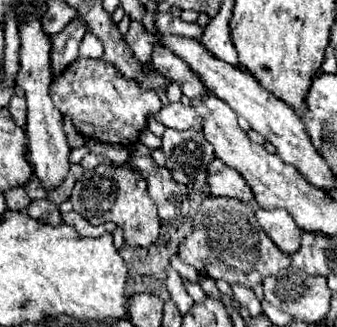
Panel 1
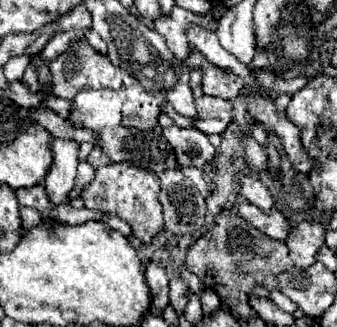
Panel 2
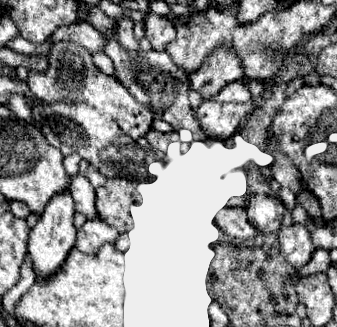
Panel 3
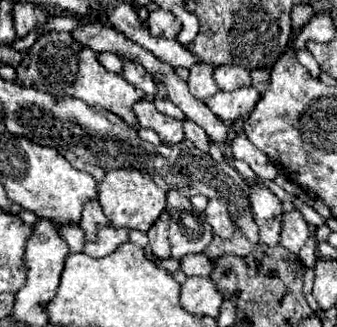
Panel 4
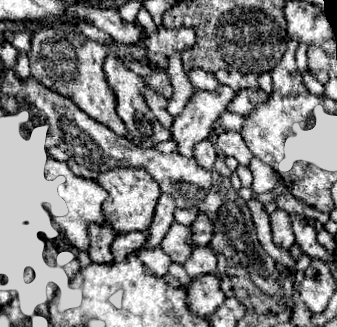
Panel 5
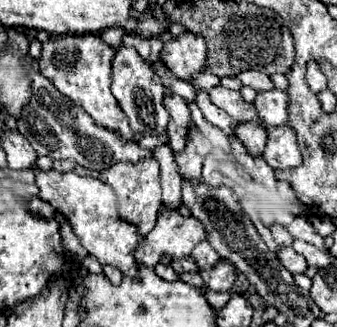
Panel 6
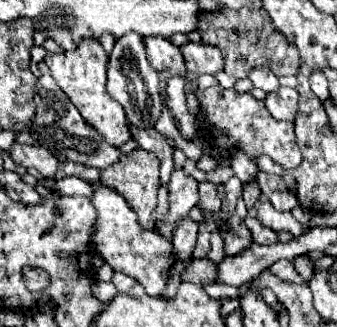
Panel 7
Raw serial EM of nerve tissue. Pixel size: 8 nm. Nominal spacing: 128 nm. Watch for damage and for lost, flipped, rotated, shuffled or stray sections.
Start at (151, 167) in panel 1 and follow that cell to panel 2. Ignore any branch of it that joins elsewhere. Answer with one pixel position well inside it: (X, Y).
(183, 206)

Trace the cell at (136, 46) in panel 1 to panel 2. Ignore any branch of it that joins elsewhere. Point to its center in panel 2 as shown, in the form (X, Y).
(174, 27)

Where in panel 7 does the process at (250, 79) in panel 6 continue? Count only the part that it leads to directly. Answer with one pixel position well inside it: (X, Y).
(262, 78)

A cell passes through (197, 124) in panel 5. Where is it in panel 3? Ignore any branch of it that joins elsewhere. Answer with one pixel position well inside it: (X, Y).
(222, 68)

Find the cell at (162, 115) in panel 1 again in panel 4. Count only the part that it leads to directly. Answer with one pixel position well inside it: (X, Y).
(229, 106)

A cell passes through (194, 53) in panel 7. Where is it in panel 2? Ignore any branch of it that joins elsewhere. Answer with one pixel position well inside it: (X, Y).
(146, 3)

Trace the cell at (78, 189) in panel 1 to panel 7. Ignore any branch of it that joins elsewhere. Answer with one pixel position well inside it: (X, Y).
(136, 177)

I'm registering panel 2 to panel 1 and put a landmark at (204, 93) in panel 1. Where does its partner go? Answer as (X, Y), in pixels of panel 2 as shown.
(211, 92)

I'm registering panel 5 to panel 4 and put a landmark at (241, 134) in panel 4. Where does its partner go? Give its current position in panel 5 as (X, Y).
(239, 134)

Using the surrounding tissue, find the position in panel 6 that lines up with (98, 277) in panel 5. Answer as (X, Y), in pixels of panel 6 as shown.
(106, 277)

